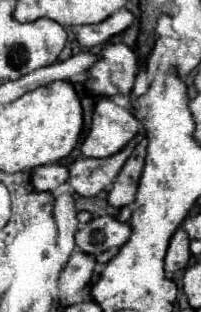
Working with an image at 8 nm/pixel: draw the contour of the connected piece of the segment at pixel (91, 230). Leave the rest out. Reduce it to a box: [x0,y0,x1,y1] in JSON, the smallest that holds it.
[76,216,130,254]

